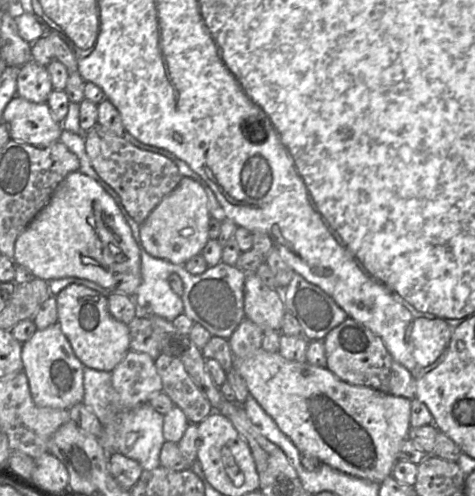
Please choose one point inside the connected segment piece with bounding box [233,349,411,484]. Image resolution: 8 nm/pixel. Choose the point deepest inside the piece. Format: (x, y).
(358, 430)

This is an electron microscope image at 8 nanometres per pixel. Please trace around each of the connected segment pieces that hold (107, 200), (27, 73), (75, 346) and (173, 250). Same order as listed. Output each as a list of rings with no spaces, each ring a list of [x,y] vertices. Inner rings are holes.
[[[75,171],[66,176],[47,205],[18,236],[14,247],[15,265],[29,269],[34,278],[45,281],[76,277],[86,279],[111,293],[133,297],[141,284],[140,250],[132,231],[113,198],[93,178]]]
[[[30,60],[20,67],[17,77],[18,96],[34,103],[46,103],[53,89],[45,66]]]
[[[78,284],[67,286],[55,297],[58,325],[76,357],[84,367],[112,372],[130,350],[130,331],[110,314],[107,297]]]
[[[182,177],[178,186],[166,195],[147,219],[140,224],[140,239],[146,252],[154,258],[183,265],[201,254],[209,240],[207,195],[203,187],[189,177]]]

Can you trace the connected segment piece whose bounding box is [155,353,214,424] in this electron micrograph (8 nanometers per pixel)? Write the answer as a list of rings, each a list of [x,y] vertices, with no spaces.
[[[161,353],[155,365],[161,377],[162,391],[184,412],[189,423],[199,424],[214,412],[178,358]]]

